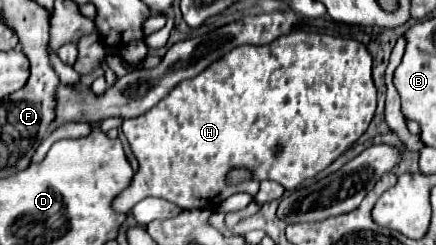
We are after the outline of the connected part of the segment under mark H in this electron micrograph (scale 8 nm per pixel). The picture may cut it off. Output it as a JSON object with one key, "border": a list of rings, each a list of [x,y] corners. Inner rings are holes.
{"border":[[[295,29],[290,35],[282,35],[274,43],[268,43],[266,47],[250,47],[250,45],[236,47],[234,51],[228,51],[222,59],[210,63],[210,66],[198,76],[186,79],[184,83],[178,83],[178,87],[174,87],[170,91],[170,95],[160,99],[148,113],[134,117],[134,119],[124,119],[122,131],[130,143],[132,153],[136,155],[136,159],[140,163],[140,169],[134,175],[132,185],[126,191],[122,191],[118,195],[118,199],[114,201],[114,209],[122,211],[122,213],[130,213],[130,209],[138,201],[142,201],[144,197],[162,197],[166,201],[176,203],[182,209],[210,209],[210,211],[214,211],[226,197],[230,197],[234,193],[248,193],[254,197],[258,193],[260,181],[264,181],[264,179],[276,181],[284,189],[294,191],[302,181],[314,179],[320,171],[324,171],[330,163],[334,163],[346,149],[350,149],[360,139],[360,135],[368,129],[368,125],[374,117],[374,111],[376,111],[376,87],[372,83],[372,55],[368,55],[368,49],[358,41],[344,41],[344,39],[338,39],[334,35]],[[234,167],[248,167],[254,173],[254,181],[240,183],[240,185],[228,185],[226,173]]]}

